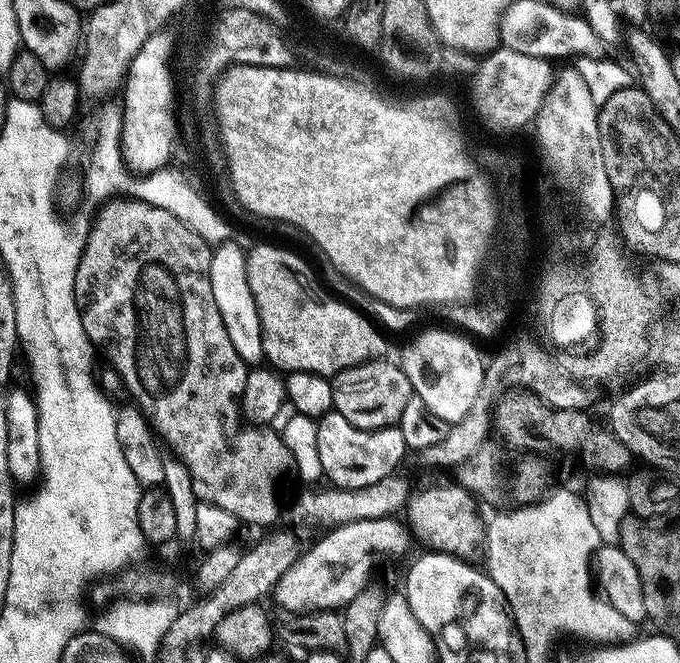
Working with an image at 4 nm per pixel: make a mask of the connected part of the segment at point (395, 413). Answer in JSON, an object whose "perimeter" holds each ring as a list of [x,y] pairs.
{"perimeter":[[[388,358],[367,360],[365,364],[342,370],[338,375],[331,377],[331,381],[334,390],[333,409],[342,414],[346,422],[371,432],[399,425],[402,409],[414,395],[410,378],[406,378],[399,363],[392,361],[391,364]]]}

